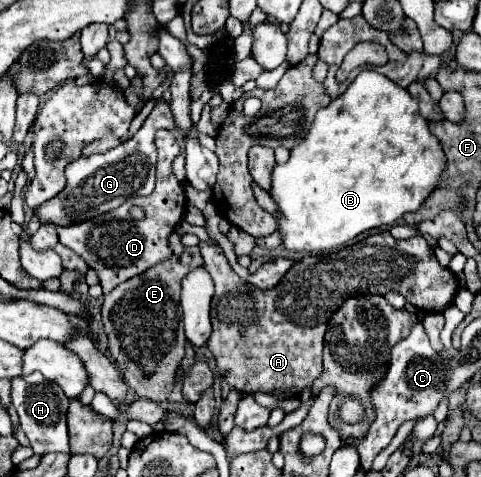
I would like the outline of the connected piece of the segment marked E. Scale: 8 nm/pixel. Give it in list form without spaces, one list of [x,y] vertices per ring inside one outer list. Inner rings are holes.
[[[186,246],[182,254],[172,254],[168,260],[162,260],[154,268],[118,284],[104,296],[102,326],[108,336],[112,360],[140,398],[166,402],[174,390],[180,372],[178,368],[186,354],[180,288],[182,278],[198,266],[204,266],[198,246]]]

